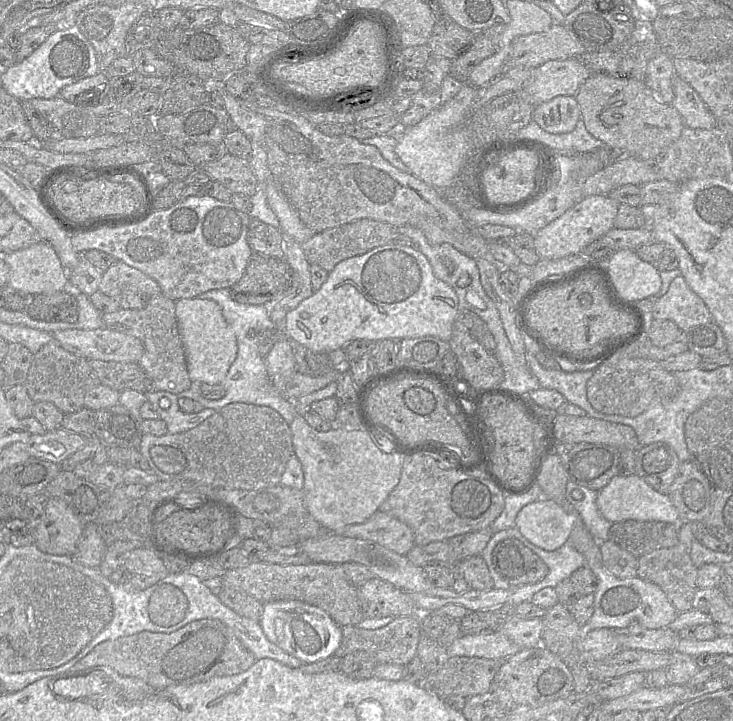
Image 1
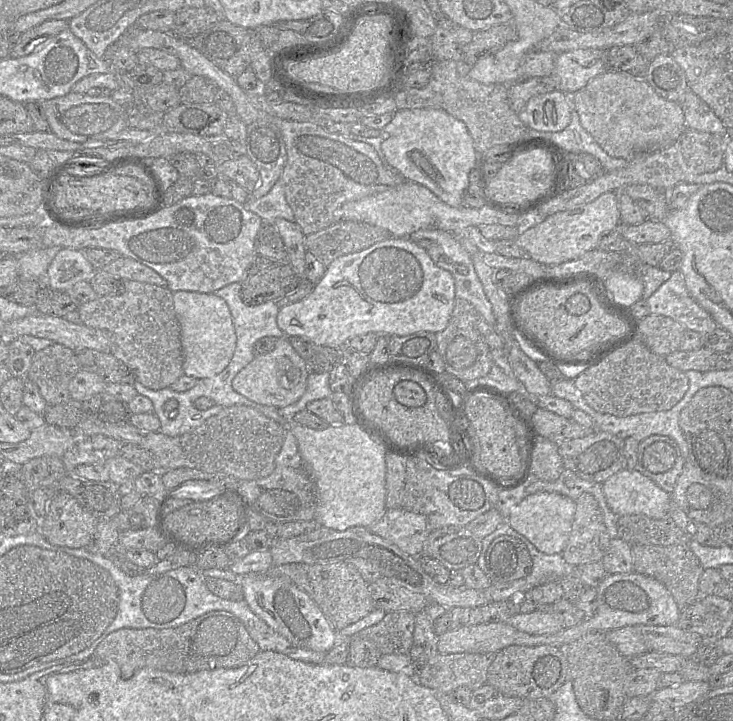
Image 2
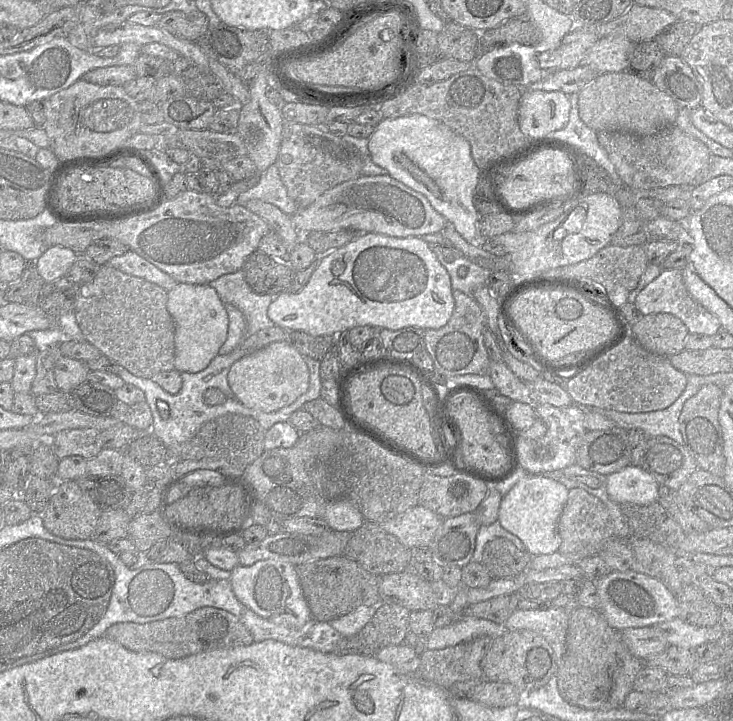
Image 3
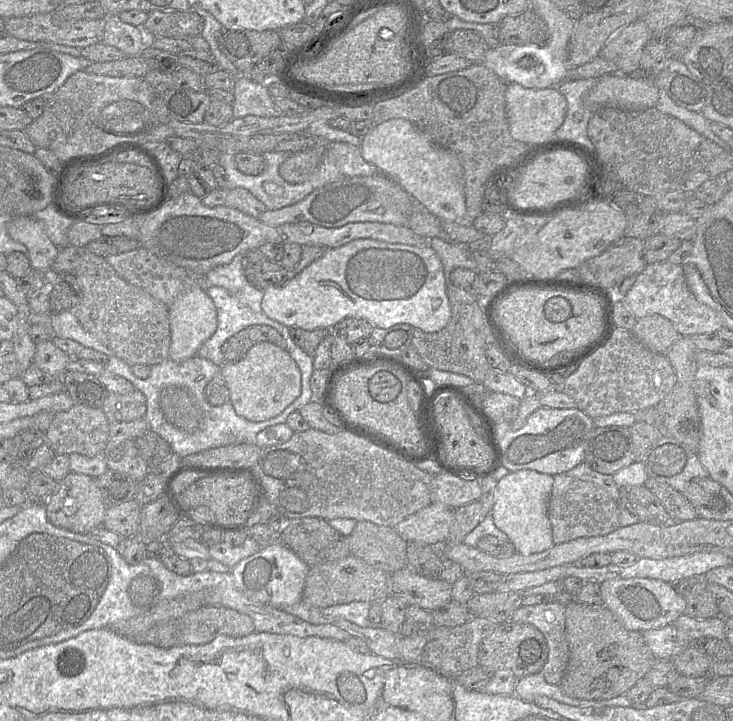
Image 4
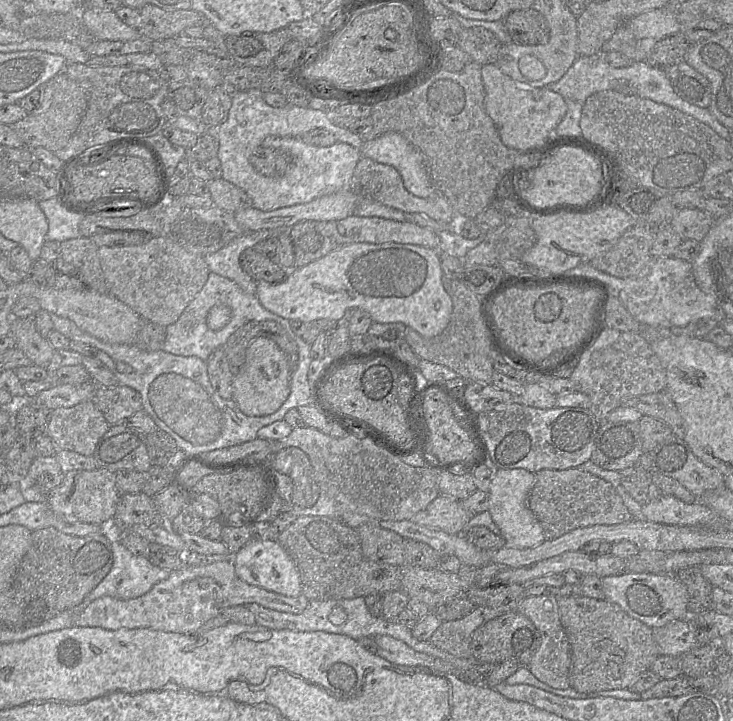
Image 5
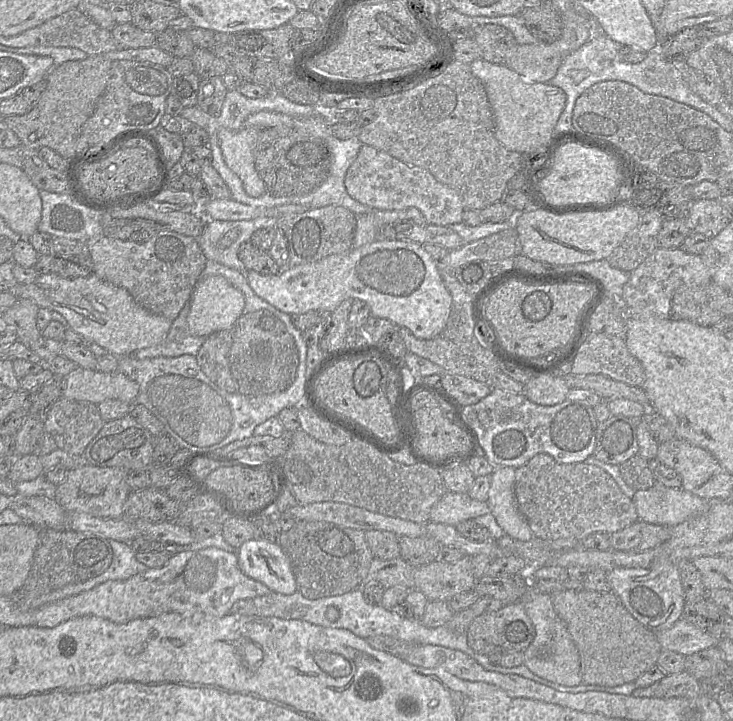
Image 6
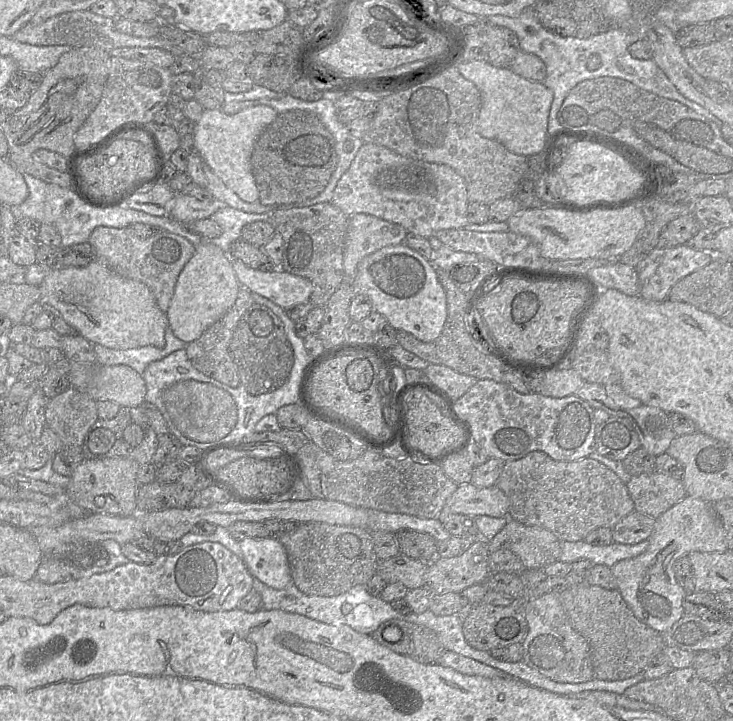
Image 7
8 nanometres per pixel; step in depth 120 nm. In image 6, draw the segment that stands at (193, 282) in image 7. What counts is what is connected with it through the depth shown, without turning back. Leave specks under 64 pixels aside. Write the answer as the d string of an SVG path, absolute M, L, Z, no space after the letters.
M218 275L201 276L189 300L187 316L189 331L194 336L209 337L213 333L232 329L243 314L245 298L226 278Z

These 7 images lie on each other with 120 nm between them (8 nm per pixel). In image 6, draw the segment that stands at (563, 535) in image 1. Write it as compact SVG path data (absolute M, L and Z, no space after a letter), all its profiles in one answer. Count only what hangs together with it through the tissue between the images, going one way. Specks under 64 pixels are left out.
M495 468L487 503L506 535L521 541L528 541L534 537L518 507L515 496L515 468Z

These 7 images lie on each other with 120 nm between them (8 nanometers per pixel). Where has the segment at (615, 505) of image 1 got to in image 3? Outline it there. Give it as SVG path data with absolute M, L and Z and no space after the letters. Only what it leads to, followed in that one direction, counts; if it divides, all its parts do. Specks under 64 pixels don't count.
M629 465L607 476L609 497L621 503L649 505L658 502L659 484L641 466Z

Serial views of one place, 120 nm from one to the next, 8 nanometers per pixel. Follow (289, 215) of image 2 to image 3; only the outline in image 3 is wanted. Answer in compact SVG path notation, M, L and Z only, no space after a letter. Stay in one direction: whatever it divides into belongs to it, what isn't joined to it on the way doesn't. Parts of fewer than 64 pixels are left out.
M276 164L259 174L259 181L239 195L237 204L245 207L246 203L252 199L272 204L290 216L298 210L296 202L288 195Z

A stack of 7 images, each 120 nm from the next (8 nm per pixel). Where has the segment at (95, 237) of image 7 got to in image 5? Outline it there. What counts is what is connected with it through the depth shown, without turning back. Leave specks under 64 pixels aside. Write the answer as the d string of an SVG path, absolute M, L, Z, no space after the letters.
M166 236L141 245L99 247L98 256L110 294L128 305L145 321L167 327L174 324L207 282L210 270L204 256L193 253Z

